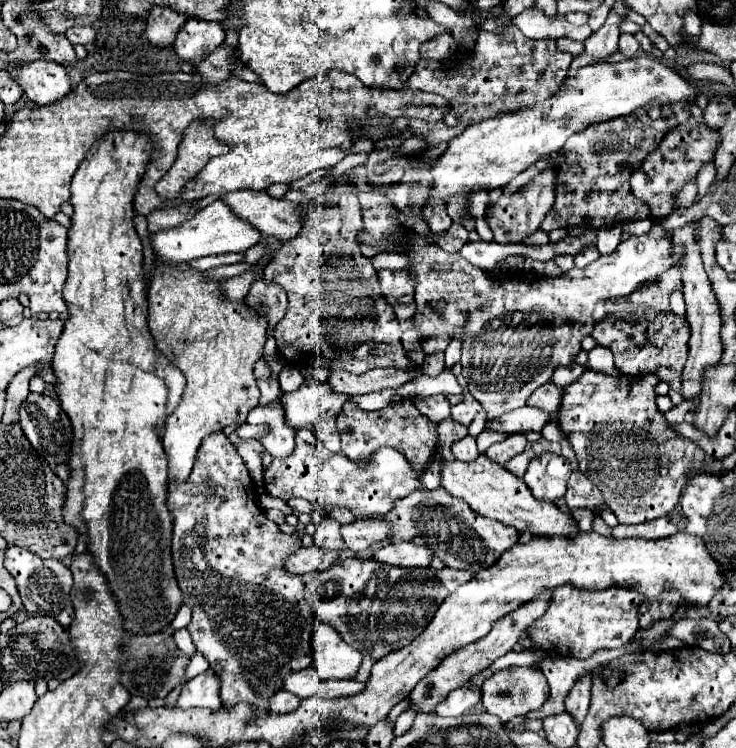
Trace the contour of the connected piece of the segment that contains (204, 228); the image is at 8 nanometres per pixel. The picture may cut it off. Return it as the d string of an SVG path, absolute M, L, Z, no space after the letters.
M215 200L213 204L199 210L191 220L187 220L179 228L157 232L151 240L153 240L153 252L161 260L179 264L179 262L191 262L201 256L211 256L211 254L245 252L251 246L255 246L261 236L263 234L255 230L255 226L243 222L243 218L235 218L235 214L231 214L231 208L223 204L223 200Z

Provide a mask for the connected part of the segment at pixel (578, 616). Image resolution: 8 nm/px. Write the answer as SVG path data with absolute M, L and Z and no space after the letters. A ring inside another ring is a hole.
M571 584L555 588L551 596L547 614L543 614L531 626L529 636L537 648L541 648L547 656L573 656L573 658L589 658L597 650L621 648L627 644L635 630L639 628L637 610L643 594L625 588L603 588L603 590L579 590Z

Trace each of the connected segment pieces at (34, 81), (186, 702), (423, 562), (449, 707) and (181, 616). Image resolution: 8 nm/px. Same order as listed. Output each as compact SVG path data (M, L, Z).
M35 60L21 64L7 64L5 66L11 78L23 88L29 100L33 100L39 106L47 106L51 102L61 100L69 90L69 76L65 68L57 62L47 60Z
M209 668L203 674L187 680L177 698L177 706L179 708L203 706L209 710L217 710L221 702L219 702L219 678L215 678L215 672Z
M413 542L389 544L383 546L375 560L391 564L391 566L407 566L407 568L427 568L433 560L433 552L427 546L417 546Z
M467 686L453 690L439 706L439 716L461 716L465 712L471 712L481 702L481 690L477 686Z
M181 606L179 612L177 612L177 616L175 616L175 620L171 622L171 626L173 626L175 630L179 630L179 628L187 628L189 620L191 620L191 608L189 608L189 606Z

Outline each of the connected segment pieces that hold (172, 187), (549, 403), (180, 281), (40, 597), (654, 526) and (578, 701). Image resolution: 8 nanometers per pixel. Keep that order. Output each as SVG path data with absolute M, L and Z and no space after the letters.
M191 122L179 144L179 154L175 164L157 182L155 192L163 200L177 200L183 186L193 176L197 176L213 156L227 154L227 150L231 150L231 146L213 138L211 126L207 126L207 122Z
M551 382L539 386L531 398L527 400L529 406L535 406L539 410L545 410L545 412L557 412L559 410L559 402L561 402L561 390L557 386L553 386Z
M155 258L151 282L149 282L149 330L155 338L159 352L171 358L187 378L185 394L175 412L165 422L163 448L169 458L169 480L185 482L195 464L195 454L205 436L223 430L229 424L243 424L249 410L259 404L259 388L253 378L253 364L263 356L263 344L267 340L265 312L255 312L245 302L227 302L219 294L221 280L209 280L205 272L193 270L189 264L167 266Z
M9 546L5 550L5 568L9 574L13 574L13 578L17 582L17 590L21 594L21 602L27 612L53 616L65 628L71 624L73 604L69 598L69 590L71 590L73 578L71 578L69 568L65 568L59 560L43 560L19 546Z
M657 518L645 524L637 524L637 526L625 526L625 524L617 524L613 528L613 536L617 538L627 538L627 536L639 536L639 538L665 538L677 532L677 526L671 524L667 518Z
M585 674L585 676L581 676L577 680L577 684L573 686L573 690L565 698L565 712L571 714L575 718L575 722L579 722L579 726L583 724L583 718L587 716L589 692L591 692L591 676Z

